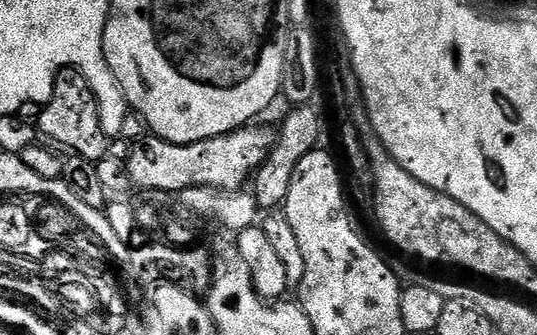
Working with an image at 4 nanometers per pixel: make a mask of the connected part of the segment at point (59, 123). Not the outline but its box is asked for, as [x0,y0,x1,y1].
[38,66,110,163]

